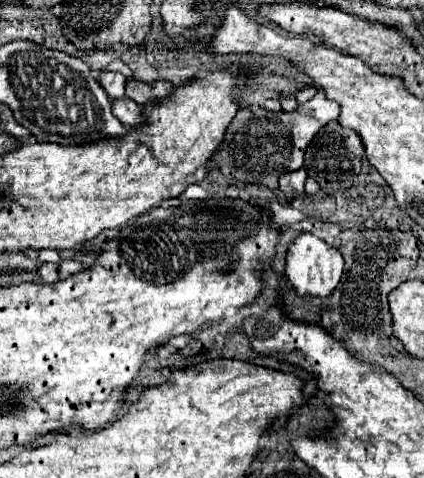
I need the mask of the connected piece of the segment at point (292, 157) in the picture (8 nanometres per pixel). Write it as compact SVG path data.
M316 93L310 101L298 105L294 111L268 111L260 105L244 105L230 121L222 147L212 155L212 163L222 171L228 181L264 185L268 189L278 187L282 173L298 171L304 163L304 151L312 137L340 113L334 101L328 101L324 93Z

